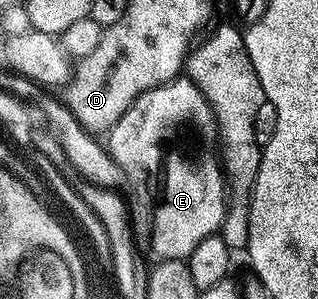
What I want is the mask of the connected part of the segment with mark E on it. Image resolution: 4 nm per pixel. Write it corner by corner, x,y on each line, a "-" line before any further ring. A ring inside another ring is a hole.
176,79
167,82
165,85
156,85
154,89
149,89
139,96
129,107
129,111
125,111
125,115
121,115
118,123
109,130
109,136
106,138
108,141
105,141
106,148
109,150
112,160
125,173
125,179
127,180
126,192
131,192
131,197
129,196
130,228
134,234
136,250
143,255
147,253
147,257
151,260
151,263
186,259
193,251
193,247
197,247
197,243
201,243
201,239
220,232
225,212
225,181
221,176
221,161
217,156
217,126
214,116
211,114
211,104
204,99
203,92
198,87
188,84
186,86
188,113
183,113
183,85
181,82
182,80

